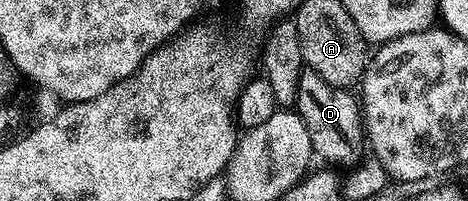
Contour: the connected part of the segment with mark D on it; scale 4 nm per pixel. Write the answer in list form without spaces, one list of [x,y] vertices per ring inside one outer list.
[[[302,69],[299,75],[299,91],[295,111],[303,119],[307,127],[307,135],[311,137],[314,154],[326,161],[326,166],[349,165],[353,167],[362,160],[366,148],[365,130],[358,98],[348,89],[331,87],[327,79],[319,79],[315,71]]]

